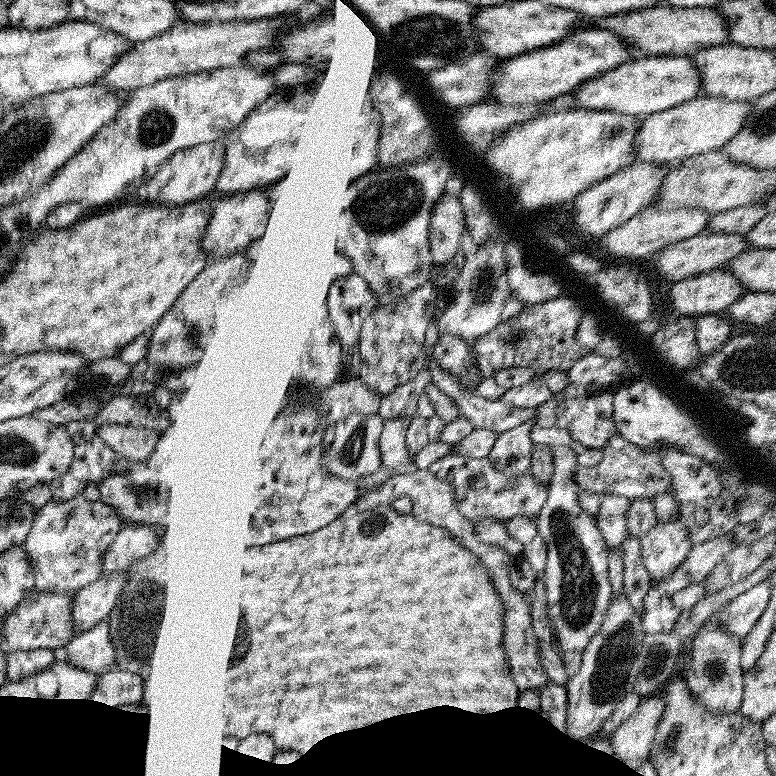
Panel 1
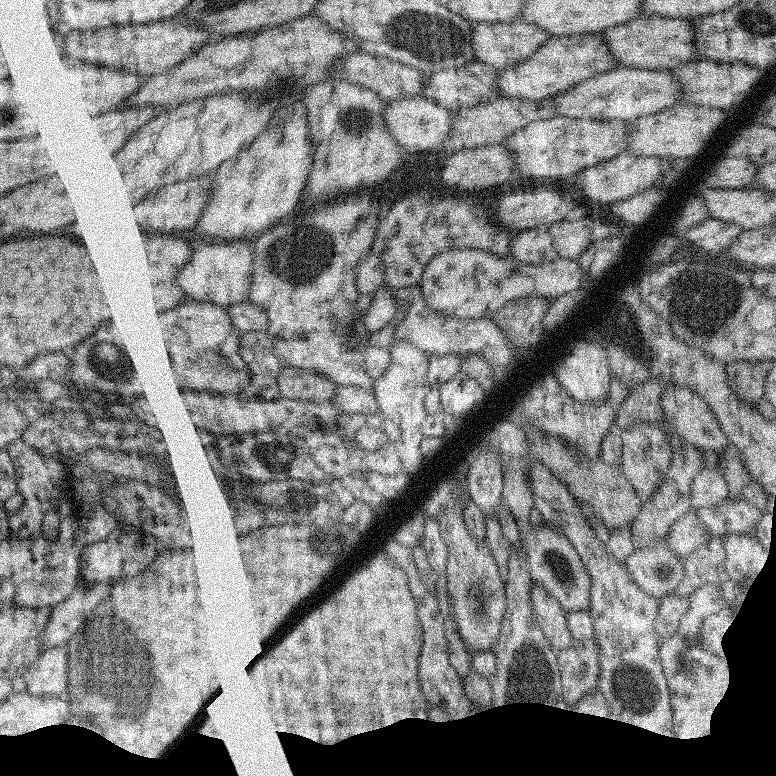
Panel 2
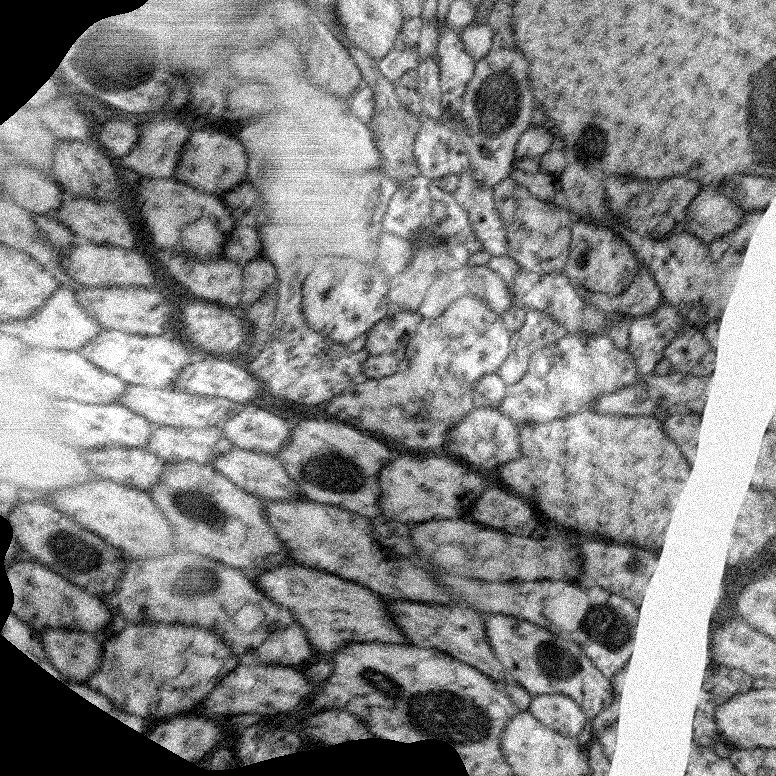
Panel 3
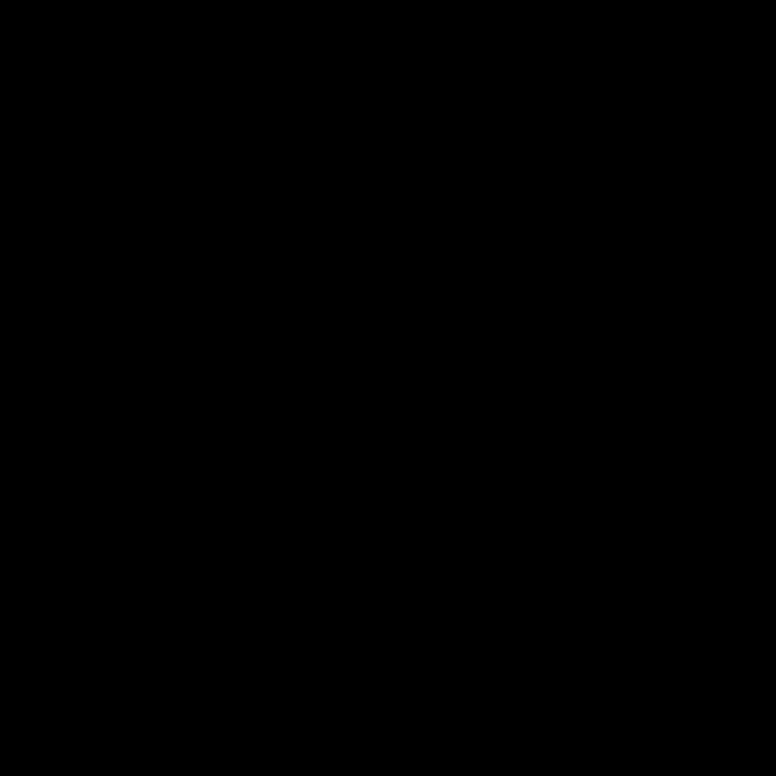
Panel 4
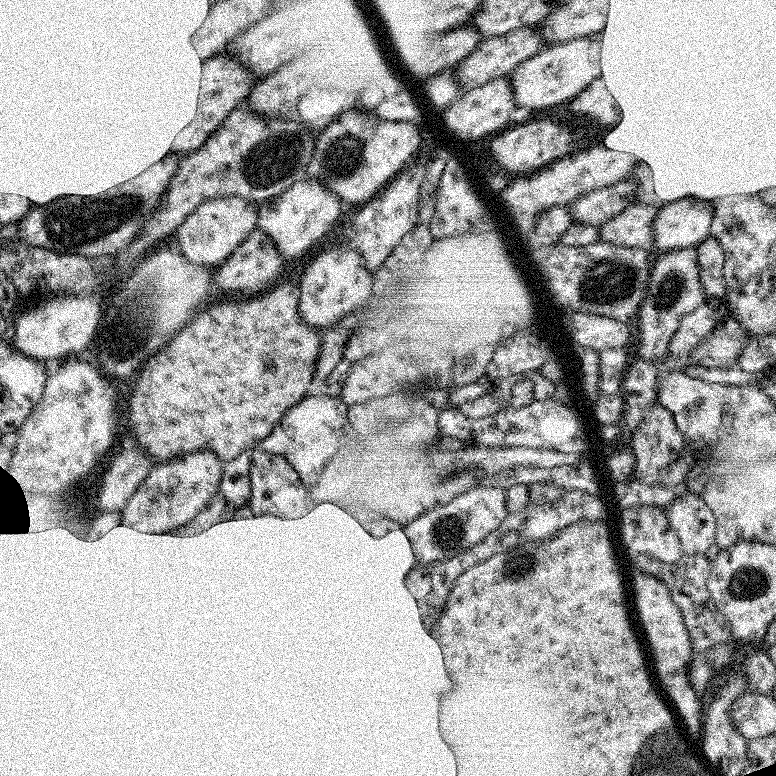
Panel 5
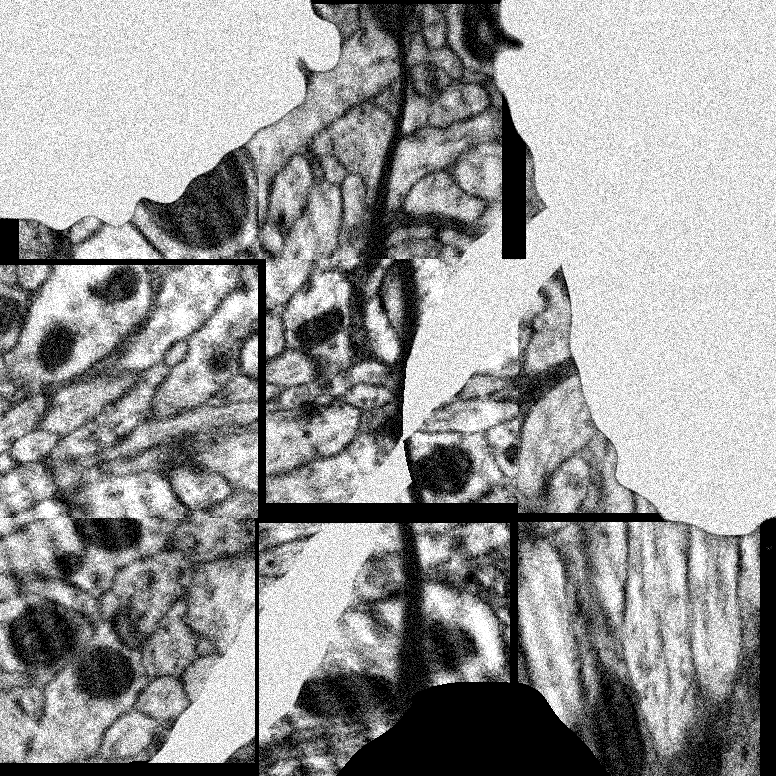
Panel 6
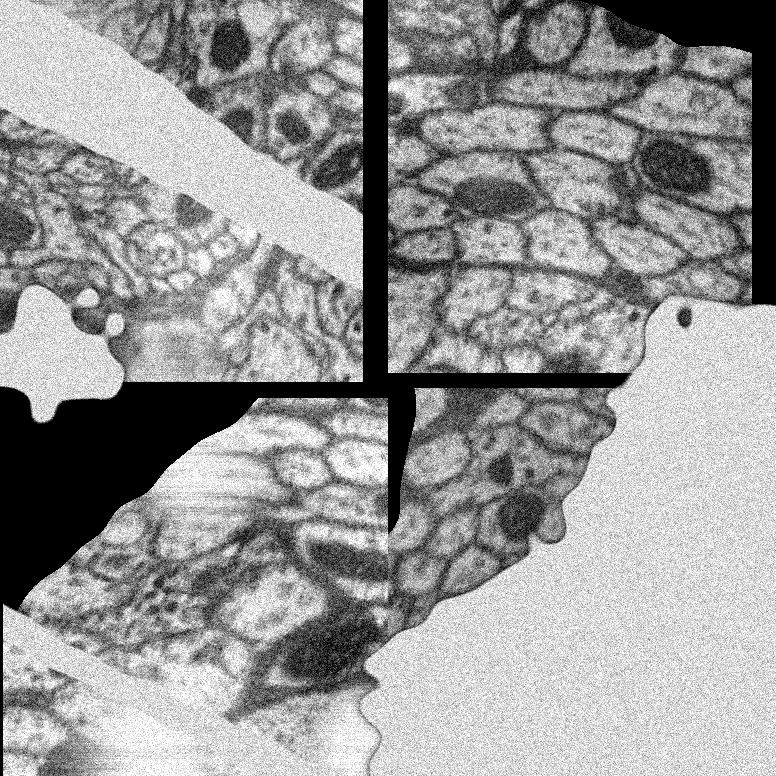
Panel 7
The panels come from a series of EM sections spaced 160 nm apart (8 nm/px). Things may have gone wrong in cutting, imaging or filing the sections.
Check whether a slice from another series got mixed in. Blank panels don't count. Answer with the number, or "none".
6

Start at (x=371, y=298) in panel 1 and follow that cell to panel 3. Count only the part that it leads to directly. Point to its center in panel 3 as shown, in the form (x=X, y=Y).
(x=539, y=329)

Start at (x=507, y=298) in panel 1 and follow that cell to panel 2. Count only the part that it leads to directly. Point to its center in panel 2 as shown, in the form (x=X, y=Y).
(x=439, y=335)

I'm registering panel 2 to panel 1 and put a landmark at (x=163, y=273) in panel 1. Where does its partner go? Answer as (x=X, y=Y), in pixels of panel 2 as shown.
(x=58, y=305)

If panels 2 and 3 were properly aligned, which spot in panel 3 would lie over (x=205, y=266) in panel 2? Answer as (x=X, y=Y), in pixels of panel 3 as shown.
(x=513, y=455)

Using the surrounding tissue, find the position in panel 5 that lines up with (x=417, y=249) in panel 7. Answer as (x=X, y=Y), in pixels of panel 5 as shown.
(x=259, y=256)

